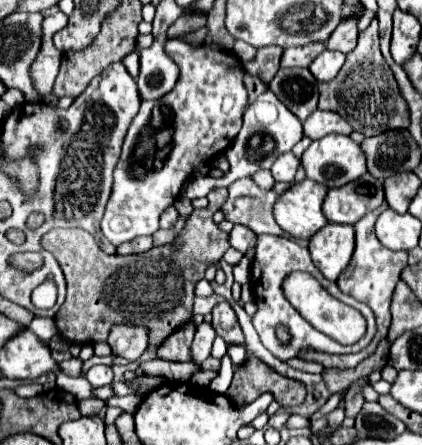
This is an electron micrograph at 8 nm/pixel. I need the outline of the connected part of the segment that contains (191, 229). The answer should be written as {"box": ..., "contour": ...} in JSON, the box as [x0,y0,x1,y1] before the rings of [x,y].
{"box":[40,208,230,350],"contour":[[[204,208],[204,210],[194,210],[194,212],[190,214],[190,218],[188,218],[184,230],[178,234],[178,238],[176,238],[174,244],[158,246],[158,248],[152,248],[152,250],[148,250],[148,252],[144,252],[144,254],[136,254],[136,256],[134,256],[134,254],[132,254],[132,256],[120,256],[120,254],[108,256],[108,254],[104,254],[104,252],[98,248],[98,244],[96,244],[96,240],[92,238],[92,234],[88,234],[88,232],[82,230],[82,228],[54,228],[54,230],[50,230],[48,234],[44,234],[40,242],[42,242],[42,248],[44,248],[44,250],[48,250],[48,252],[52,252],[52,254],[56,256],[56,260],[58,260],[58,264],[60,264],[64,276],[66,276],[66,284],[68,284],[66,300],[64,300],[64,304],[60,306],[60,310],[56,312],[56,316],[54,316],[56,330],[58,330],[58,336],[60,336],[60,338],[64,338],[64,340],[68,340],[68,342],[72,342],[72,344],[104,342],[104,340],[108,338],[108,328],[110,328],[112,324],[116,324],[116,322],[134,322],[134,324],[148,324],[148,328],[150,328],[150,332],[152,332],[152,336],[150,336],[150,348],[152,348],[152,350],[156,350],[158,344],[164,342],[164,338],[172,332],[172,328],[178,328],[184,320],[190,320],[190,318],[192,318],[192,302],[194,302],[194,286],[196,286],[196,282],[202,280],[202,278],[204,278],[204,270],[206,270],[212,262],[218,262],[218,260],[224,256],[224,252],[230,248],[230,244],[228,244],[228,232],[222,232],[222,230],[216,226],[216,222],[212,220],[212,214],[210,214],[208,208]]]}

